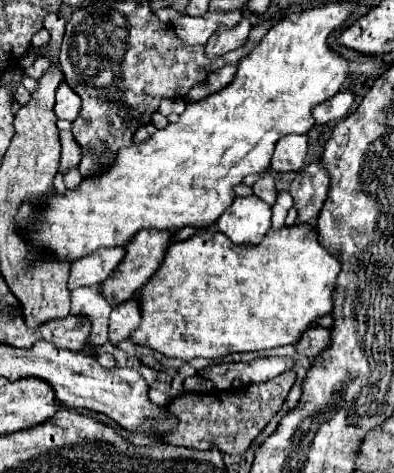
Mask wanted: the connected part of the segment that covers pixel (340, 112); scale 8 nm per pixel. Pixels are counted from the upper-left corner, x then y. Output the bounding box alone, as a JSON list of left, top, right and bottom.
[313,88,355,124]

